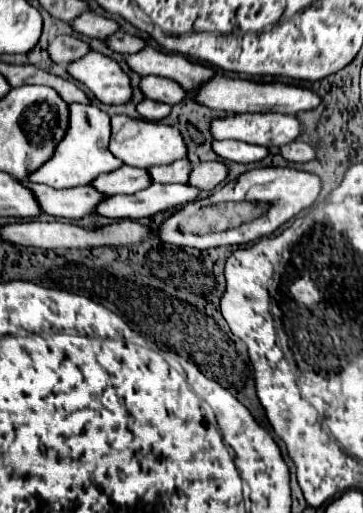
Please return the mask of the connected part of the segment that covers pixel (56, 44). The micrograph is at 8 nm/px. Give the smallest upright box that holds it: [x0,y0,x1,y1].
[47,36,91,64]

